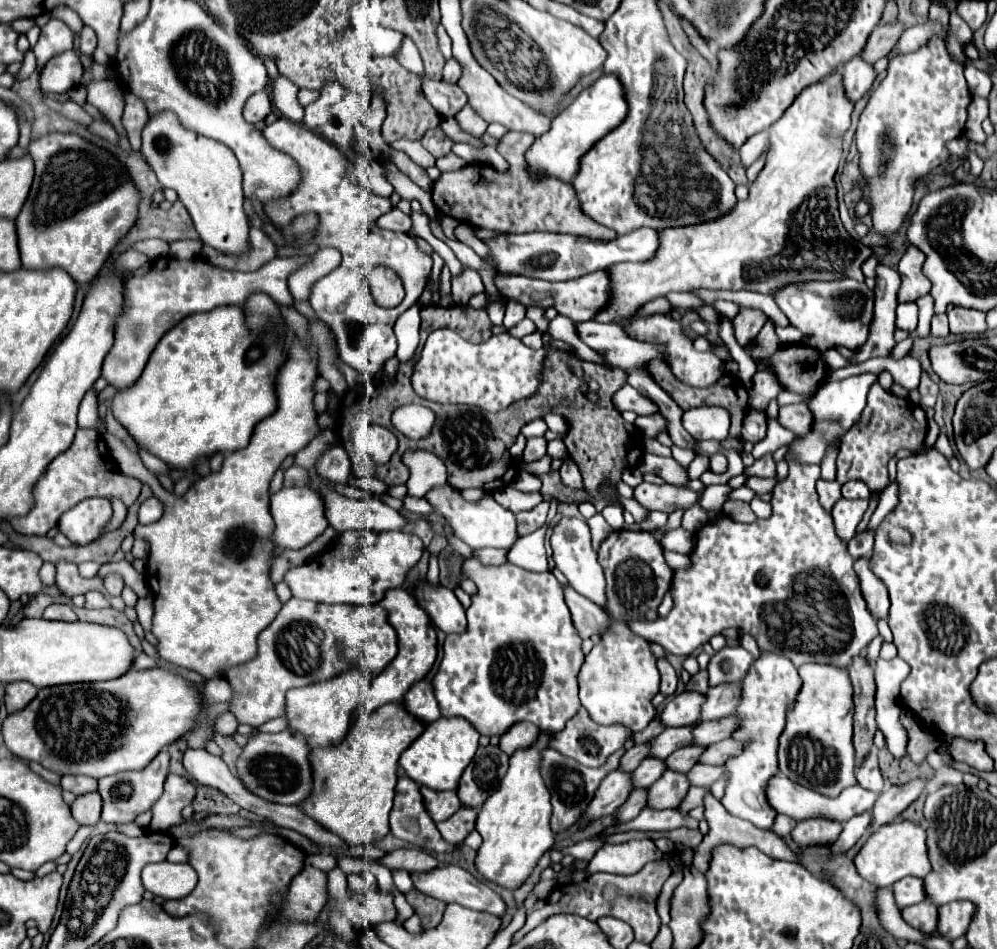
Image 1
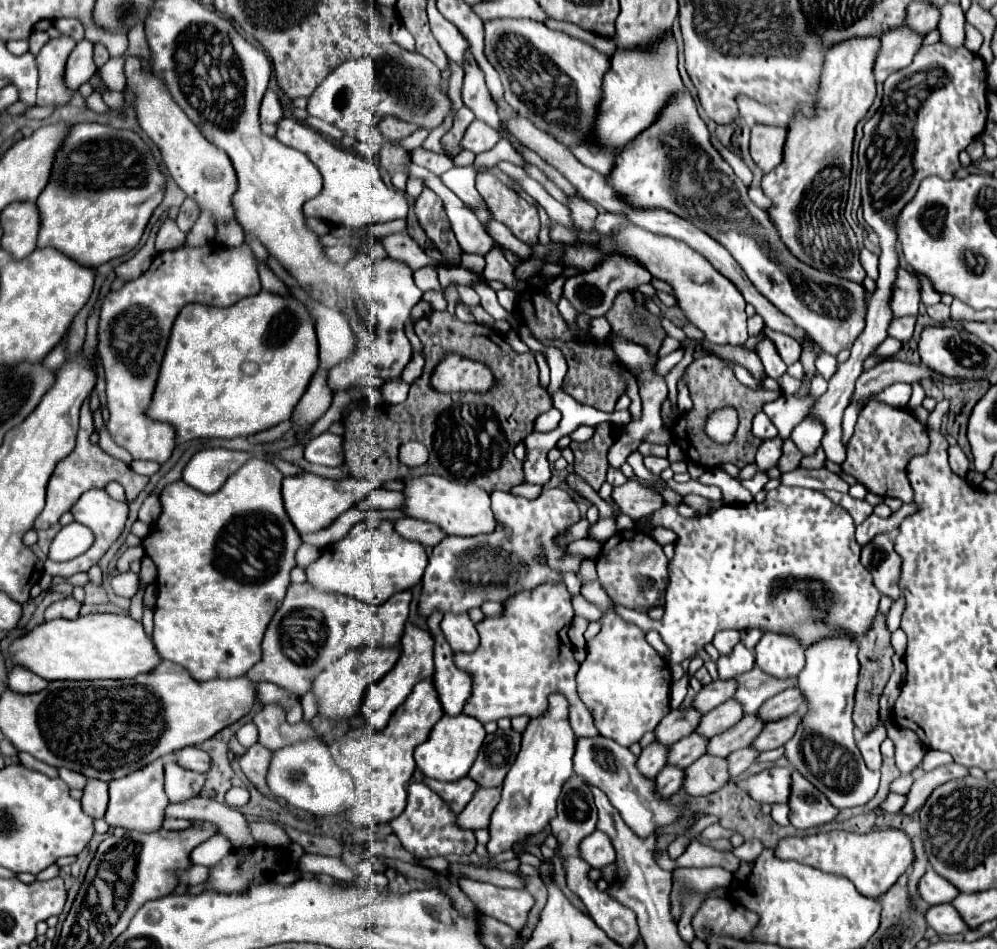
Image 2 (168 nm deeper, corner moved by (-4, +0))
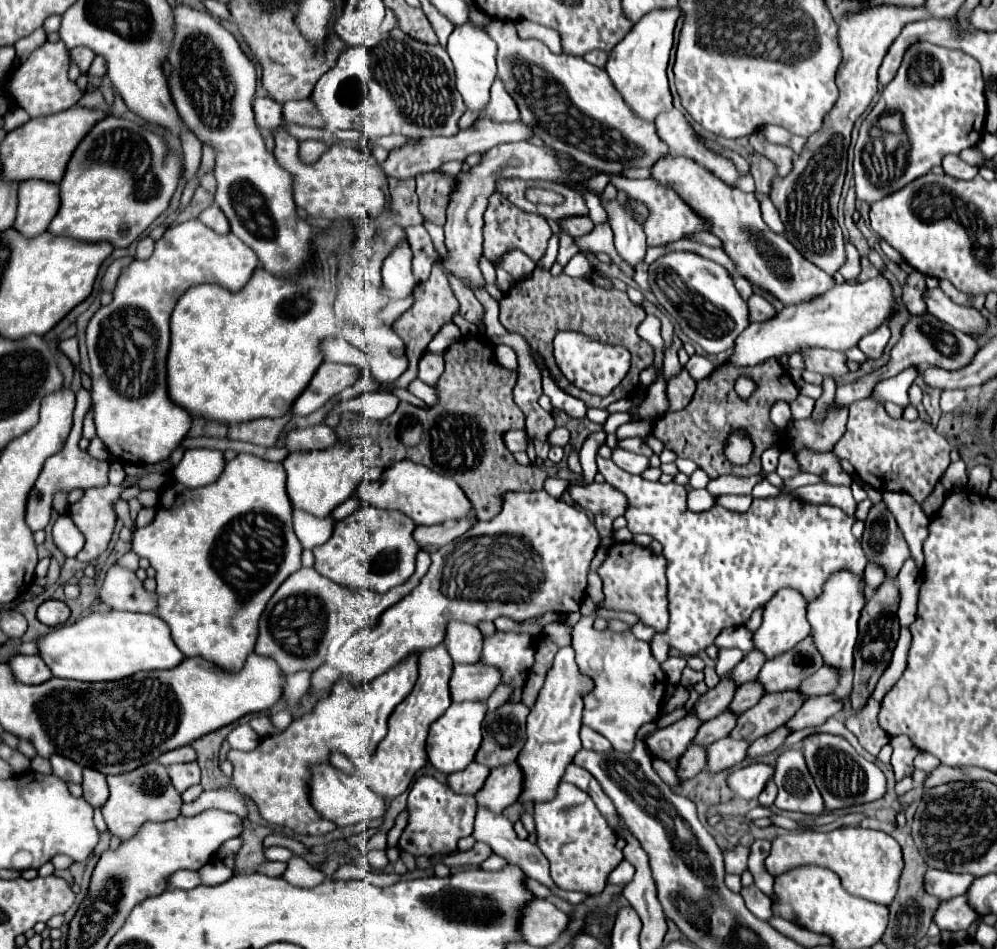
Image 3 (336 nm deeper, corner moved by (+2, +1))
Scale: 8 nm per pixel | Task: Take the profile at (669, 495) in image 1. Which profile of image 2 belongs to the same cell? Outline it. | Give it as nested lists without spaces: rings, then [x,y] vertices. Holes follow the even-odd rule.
[[[629,480],[623,486],[613,488],[613,500],[621,508],[621,512],[631,518],[649,516],[665,506],[665,498],[659,492],[635,480]]]

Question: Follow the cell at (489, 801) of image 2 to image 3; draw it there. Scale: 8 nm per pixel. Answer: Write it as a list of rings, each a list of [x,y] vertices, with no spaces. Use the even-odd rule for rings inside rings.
[[[517,761],[501,765],[491,771],[483,789],[475,795],[477,805],[491,807],[491,811],[501,813],[505,807],[513,805],[523,791],[523,771]]]

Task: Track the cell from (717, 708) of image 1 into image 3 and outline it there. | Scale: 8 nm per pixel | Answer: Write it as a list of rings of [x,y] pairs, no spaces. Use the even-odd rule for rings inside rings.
[[[807,635],[797,647],[769,659],[759,673],[759,681],[771,691],[785,691],[787,687],[799,687],[801,681],[813,675],[823,665],[823,655],[815,649],[813,637]]]

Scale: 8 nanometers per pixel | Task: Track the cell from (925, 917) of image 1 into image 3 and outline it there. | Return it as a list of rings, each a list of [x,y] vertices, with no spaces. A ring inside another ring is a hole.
[[[967,895],[953,897],[949,901],[943,901],[939,905],[939,911],[935,913],[935,923],[941,931],[965,931],[971,923],[979,919],[977,911],[967,903]]]

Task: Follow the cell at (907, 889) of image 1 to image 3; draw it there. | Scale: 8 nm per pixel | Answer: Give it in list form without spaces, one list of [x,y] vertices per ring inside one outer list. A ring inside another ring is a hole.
[[[929,869],[925,887],[927,887],[927,893],[939,897],[941,901],[947,901],[957,895],[965,895],[973,881],[975,881],[975,875],[971,873],[951,873],[951,871]]]

